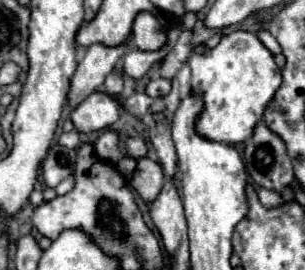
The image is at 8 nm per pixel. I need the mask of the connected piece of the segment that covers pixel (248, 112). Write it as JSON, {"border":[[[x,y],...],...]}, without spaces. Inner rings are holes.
{"border":[[[231,32],[221,38],[213,50],[195,46],[191,60],[191,90],[201,94],[203,110],[197,116],[195,132],[213,142],[239,144],[245,142],[255,124],[263,118],[267,102],[281,86],[281,70],[275,66],[273,54],[251,32]]]}

